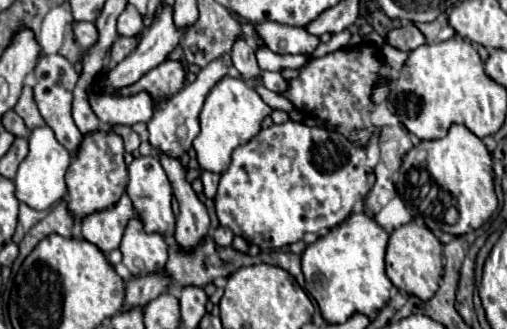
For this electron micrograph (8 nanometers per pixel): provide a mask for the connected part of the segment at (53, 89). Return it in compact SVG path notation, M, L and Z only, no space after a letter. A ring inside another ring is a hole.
M42 55L34 73L36 73L34 97L38 103L40 115L44 117L46 125L54 131L56 139L68 149L68 153L72 157L76 157L78 149L82 145L82 133L78 131L78 127L72 121L72 91L78 81L78 73L76 73L74 65L68 59L64 59L62 55Z

